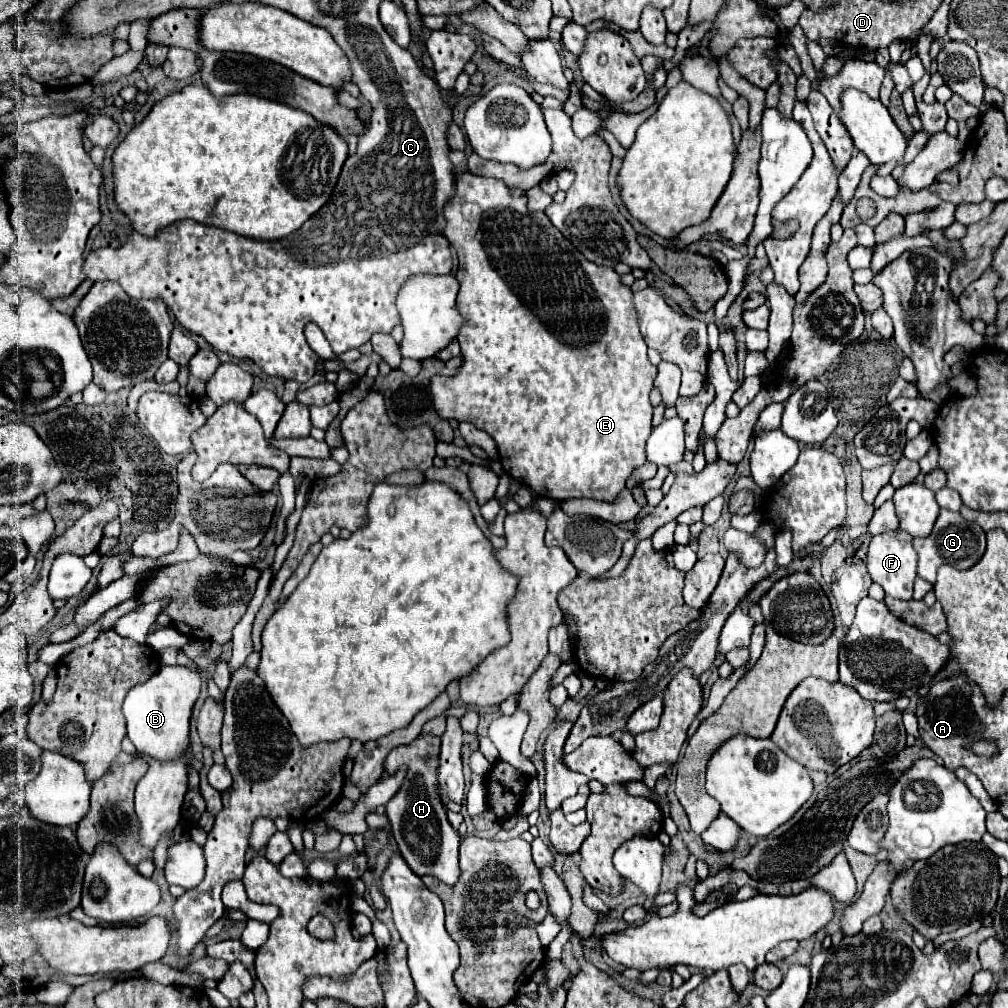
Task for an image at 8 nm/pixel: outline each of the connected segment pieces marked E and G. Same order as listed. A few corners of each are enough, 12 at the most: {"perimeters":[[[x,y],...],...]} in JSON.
{"perimeters":[[[526,195],[444,207],[444,419],[614,503],[652,431],[634,293]],[[942,509],[928,537],[914,537],[918,577],[934,583],[940,565],[974,567],[984,529]]]}

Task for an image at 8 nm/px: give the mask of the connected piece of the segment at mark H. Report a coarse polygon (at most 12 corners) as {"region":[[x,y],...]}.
{"region":[[440,739],[388,753],[404,769],[388,801],[392,837],[416,875],[452,887],[460,833],[438,785]]}

